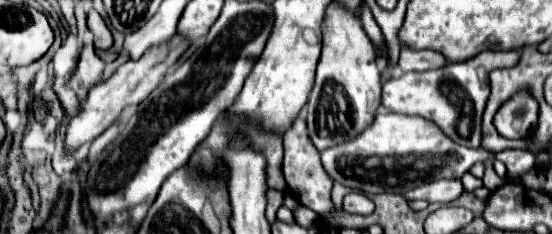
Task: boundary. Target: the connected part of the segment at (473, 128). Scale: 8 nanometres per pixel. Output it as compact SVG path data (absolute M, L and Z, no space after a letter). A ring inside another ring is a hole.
M485 50L463 62L447 62L443 68L429 72L407 72L399 78L391 78L383 84L381 104L397 114L423 116L437 124L451 140L467 148L481 146L481 114L489 96L489 72L493 68L517 66L521 58L519 50ZM465 132L465 136L461 136Z

